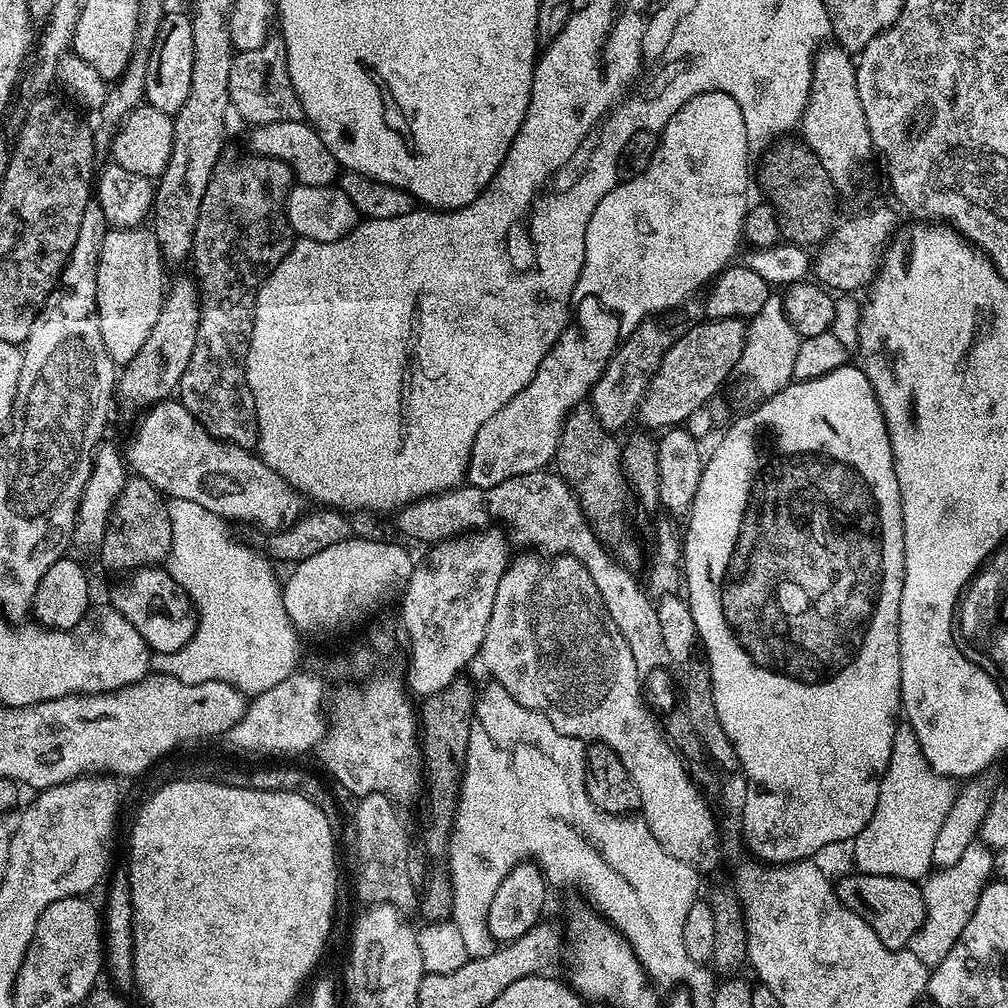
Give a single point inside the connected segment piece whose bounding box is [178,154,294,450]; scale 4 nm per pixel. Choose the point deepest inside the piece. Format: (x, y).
(243, 231)

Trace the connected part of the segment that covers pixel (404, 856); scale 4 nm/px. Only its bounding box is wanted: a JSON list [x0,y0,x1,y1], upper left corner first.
[354,792,418,909]

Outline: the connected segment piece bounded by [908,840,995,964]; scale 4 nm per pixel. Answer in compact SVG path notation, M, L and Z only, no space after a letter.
M977 840L966 846L962 858L952 867L933 871L922 884L925 919L911 938L908 950L919 961L927 964L940 963L961 936L962 930L977 908L982 890L991 881L994 868L993 851L983 841Z

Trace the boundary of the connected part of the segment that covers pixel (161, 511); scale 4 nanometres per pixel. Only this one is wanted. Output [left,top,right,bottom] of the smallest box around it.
[98,474,171,574]

